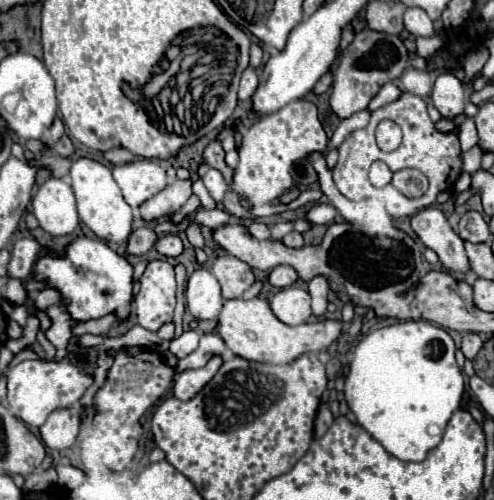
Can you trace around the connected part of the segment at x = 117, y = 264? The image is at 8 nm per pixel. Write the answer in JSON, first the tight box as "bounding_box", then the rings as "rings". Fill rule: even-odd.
{"bounding_box":[32,237,134,323],"rings":[[[76,237],[64,247],[64,255],[38,257],[32,271],[34,281],[46,283],[46,287],[60,293],[74,323],[86,323],[110,313],[114,313],[120,321],[126,321],[132,301],[132,275],[134,269],[126,257],[120,257],[104,241],[92,237]]]}

